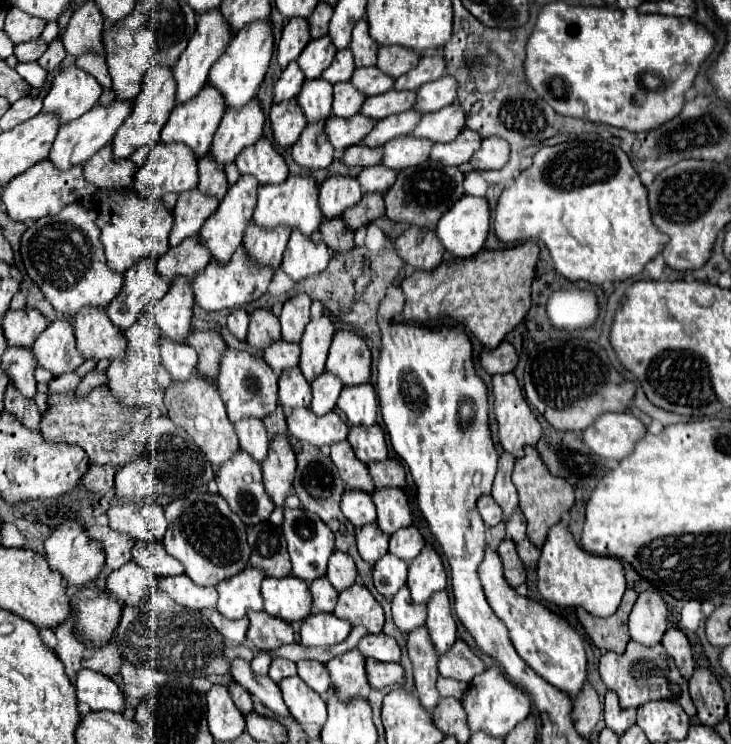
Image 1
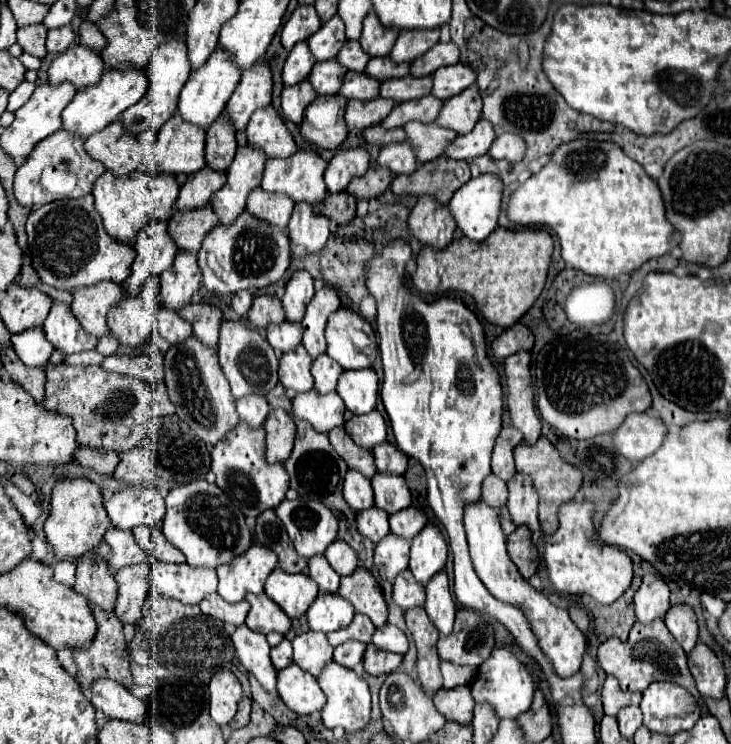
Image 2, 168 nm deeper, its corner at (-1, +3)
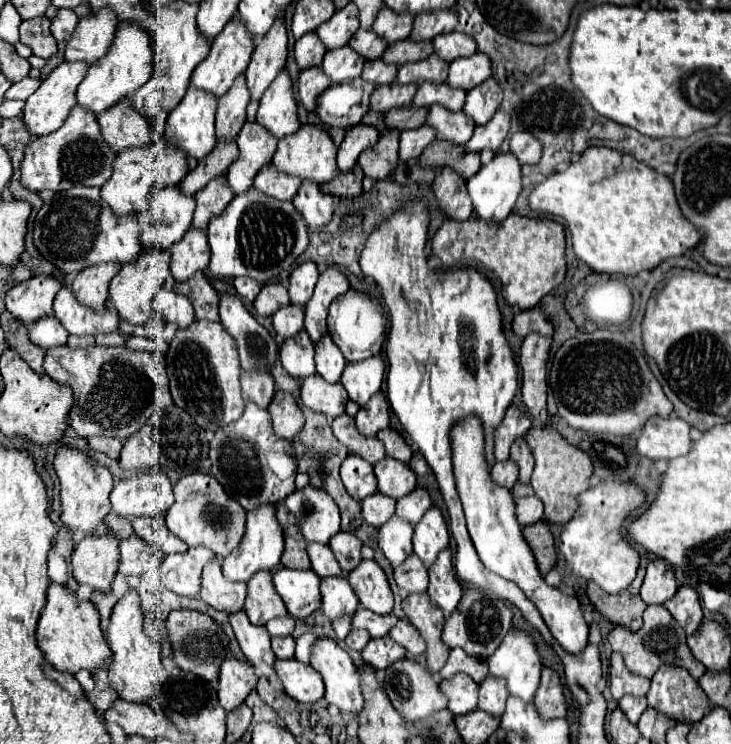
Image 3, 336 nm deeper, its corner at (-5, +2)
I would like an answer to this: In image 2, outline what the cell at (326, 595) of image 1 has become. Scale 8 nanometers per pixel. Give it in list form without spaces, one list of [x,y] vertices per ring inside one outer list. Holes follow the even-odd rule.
[[[311,557],[309,561],[309,577],[319,585],[323,593],[337,593],[339,589],[339,575],[331,569],[325,557]]]

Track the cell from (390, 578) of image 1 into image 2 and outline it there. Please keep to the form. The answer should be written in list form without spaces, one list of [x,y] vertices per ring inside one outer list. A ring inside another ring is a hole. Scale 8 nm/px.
[[[389,533],[377,547],[375,547],[375,569],[381,579],[393,583],[395,577],[407,569],[409,563],[409,541],[395,537]]]

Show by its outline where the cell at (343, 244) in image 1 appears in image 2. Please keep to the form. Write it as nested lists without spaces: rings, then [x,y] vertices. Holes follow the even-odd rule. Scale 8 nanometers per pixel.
[[[337,193],[335,197],[327,195],[323,205],[319,205],[317,215],[325,215],[335,225],[347,225],[355,217],[355,199],[349,193]]]

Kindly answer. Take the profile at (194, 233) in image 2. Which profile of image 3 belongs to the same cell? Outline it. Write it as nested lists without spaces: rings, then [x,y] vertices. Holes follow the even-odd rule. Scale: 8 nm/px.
[[[225,174],[219,178],[213,178],[203,190],[199,190],[199,194],[195,194],[197,200],[197,210],[193,216],[193,226],[195,228],[207,228],[211,216],[221,214],[221,210],[233,200],[233,190],[229,188]]]

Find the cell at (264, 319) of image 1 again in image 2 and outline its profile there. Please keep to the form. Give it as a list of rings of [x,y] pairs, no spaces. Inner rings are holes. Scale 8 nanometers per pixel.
[[[259,295],[255,297],[249,309],[249,325],[255,329],[267,329],[271,323],[283,323],[283,307],[275,295]]]

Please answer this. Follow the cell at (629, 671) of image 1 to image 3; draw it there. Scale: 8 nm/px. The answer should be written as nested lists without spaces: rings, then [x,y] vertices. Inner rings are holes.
[[[647,606],[643,614],[643,626],[639,632],[629,630],[627,626],[613,626],[609,632],[609,644],[615,652],[623,654],[625,664],[631,672],[645,676],[645,678],[651,678],[663,662],[685,666],[695,680],[705,674],[705,666],[699,660],[695,660],[695,656],[691,654],[685,642],[685,630],[677,624],[677,620],[669,614],[665,606]]]

